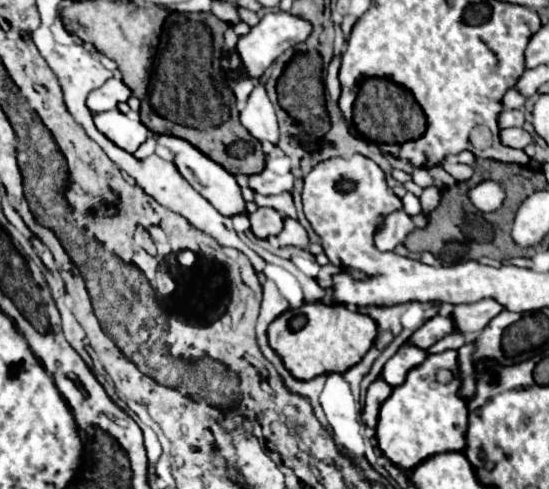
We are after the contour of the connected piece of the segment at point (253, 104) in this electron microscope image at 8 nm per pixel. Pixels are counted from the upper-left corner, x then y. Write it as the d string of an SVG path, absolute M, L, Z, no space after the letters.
M263 84L255 86L245 108L241 110L241 124L257 140L269 140L271 144L279 142L279 126L277 126L275 108L269 102Z

